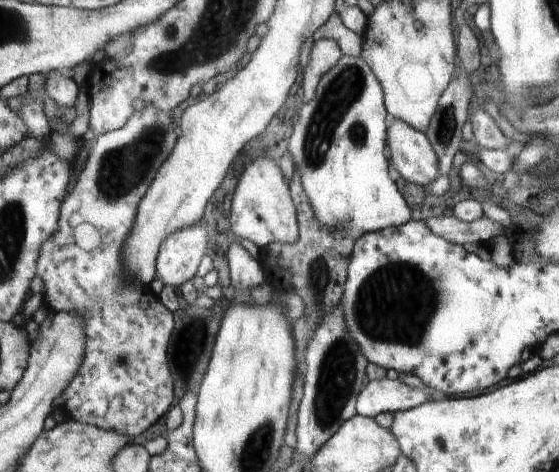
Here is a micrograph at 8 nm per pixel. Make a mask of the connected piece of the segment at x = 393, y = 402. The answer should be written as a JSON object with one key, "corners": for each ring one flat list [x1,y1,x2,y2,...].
{"corners":[[385,377,369,381,361,389,356,409,363,417,374,418,380,413,395,413,416,408,431,400,431,388,427,386,415,389,399,378,390,380]]}

